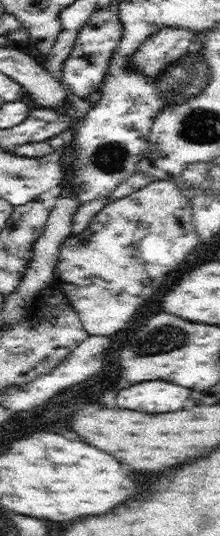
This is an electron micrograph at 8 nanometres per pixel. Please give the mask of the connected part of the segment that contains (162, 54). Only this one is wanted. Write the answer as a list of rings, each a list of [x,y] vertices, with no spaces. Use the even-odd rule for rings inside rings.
[[[166,26],[140,44],[140,48],[130,56],[130,68],[156,78],[166,66],[180,60],[190,50],[194,38],[196,32],[192,30]]]

